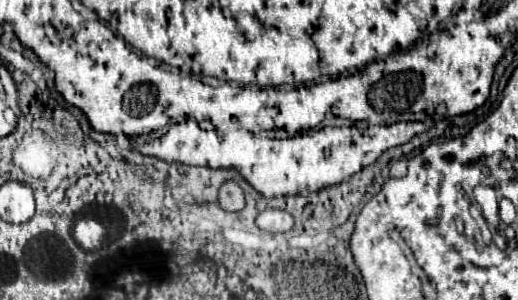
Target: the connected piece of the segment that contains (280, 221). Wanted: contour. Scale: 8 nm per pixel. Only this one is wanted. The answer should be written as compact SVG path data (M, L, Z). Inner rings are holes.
M265 209L263 213L257 215L255 225L261 231L269 231L269 233L285 233L293 227L293 217L287 211L281 209Z

